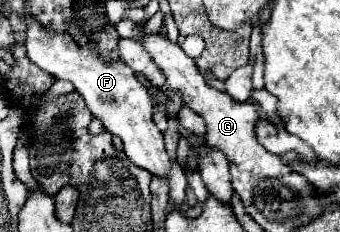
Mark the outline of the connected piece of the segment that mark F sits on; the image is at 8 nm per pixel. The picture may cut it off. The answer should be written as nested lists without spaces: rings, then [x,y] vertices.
[[[29,18],[27,28],[27,42],[25,42],[29,60],[35,62],[41,70],[49,72],[57,80],[69,80],[75,84],[75,90],[85,98],[91,112],[103,122],[103,126],[119,136],[125,146],[127,158],[147,170],[157,178],[169,180],[169,202],[181,206],[185,202],[185,188],[187,176],[177,160],[169,158],[163,146],[163,134],[153,122],[153,98],[147,88],[133,76],[133,70],[123,60],[107,60],[91,50],[81,48],[69,34],[47,32],[41,28],[33,18]]]

